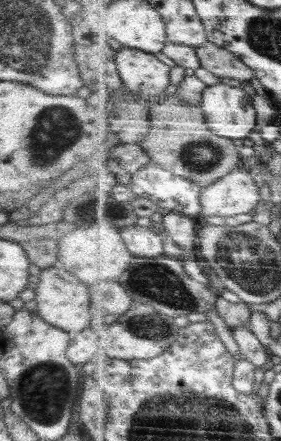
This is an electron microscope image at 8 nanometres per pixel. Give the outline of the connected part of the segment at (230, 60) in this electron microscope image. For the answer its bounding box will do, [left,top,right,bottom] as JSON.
[198,41,256,81]

